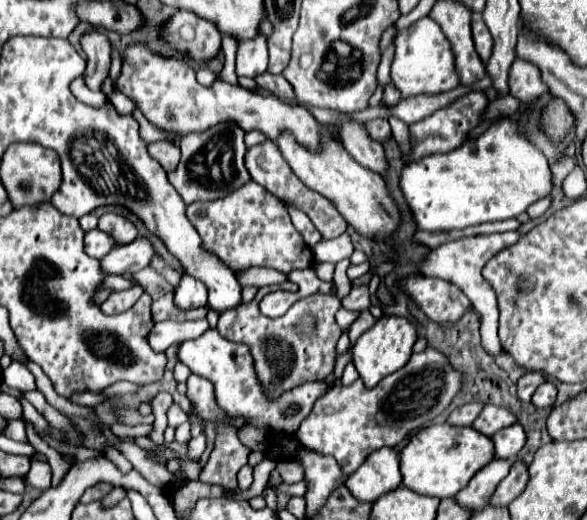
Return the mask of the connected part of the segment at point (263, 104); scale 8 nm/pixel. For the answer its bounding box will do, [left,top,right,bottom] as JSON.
[117,46,341,152]

